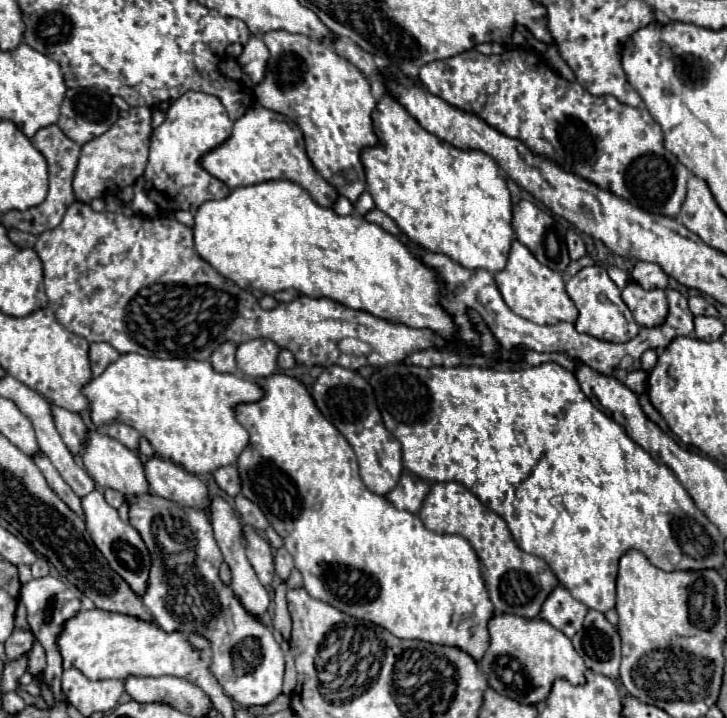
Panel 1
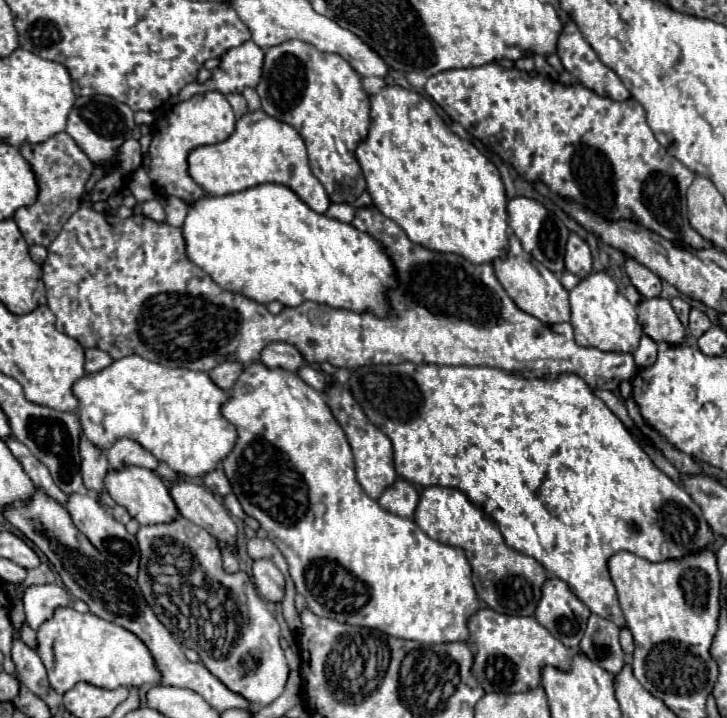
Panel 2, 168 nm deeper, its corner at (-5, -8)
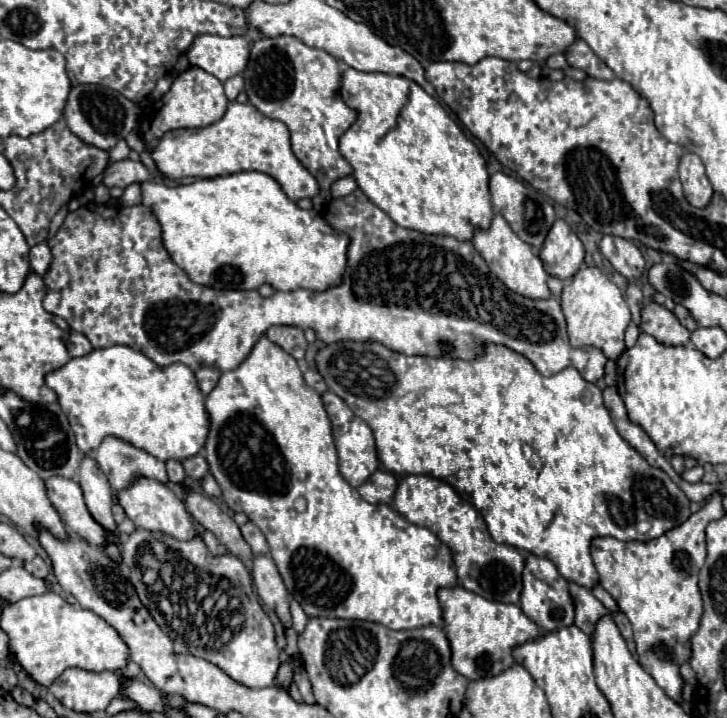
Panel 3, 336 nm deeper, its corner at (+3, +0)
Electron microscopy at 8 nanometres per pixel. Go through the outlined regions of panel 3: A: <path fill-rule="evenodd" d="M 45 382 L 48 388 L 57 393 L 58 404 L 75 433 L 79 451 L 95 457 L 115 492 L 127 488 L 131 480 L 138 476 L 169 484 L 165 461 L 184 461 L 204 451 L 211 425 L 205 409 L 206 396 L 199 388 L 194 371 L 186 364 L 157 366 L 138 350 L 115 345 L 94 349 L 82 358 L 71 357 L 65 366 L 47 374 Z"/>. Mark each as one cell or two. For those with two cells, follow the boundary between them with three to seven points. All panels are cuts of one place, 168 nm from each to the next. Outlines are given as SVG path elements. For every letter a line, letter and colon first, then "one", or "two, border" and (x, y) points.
A: two, border (91, 453), (107, 435), (114, 435), (144, 449), (164, 462)

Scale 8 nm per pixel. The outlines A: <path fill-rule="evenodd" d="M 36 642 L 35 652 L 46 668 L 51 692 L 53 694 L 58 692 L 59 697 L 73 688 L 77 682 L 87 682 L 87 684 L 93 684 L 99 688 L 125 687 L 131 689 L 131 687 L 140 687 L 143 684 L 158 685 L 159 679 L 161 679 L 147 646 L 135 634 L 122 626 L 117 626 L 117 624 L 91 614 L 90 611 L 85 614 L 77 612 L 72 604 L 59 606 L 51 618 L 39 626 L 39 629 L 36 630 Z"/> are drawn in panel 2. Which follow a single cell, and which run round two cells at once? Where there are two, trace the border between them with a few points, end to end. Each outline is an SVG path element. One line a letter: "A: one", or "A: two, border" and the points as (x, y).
A: one

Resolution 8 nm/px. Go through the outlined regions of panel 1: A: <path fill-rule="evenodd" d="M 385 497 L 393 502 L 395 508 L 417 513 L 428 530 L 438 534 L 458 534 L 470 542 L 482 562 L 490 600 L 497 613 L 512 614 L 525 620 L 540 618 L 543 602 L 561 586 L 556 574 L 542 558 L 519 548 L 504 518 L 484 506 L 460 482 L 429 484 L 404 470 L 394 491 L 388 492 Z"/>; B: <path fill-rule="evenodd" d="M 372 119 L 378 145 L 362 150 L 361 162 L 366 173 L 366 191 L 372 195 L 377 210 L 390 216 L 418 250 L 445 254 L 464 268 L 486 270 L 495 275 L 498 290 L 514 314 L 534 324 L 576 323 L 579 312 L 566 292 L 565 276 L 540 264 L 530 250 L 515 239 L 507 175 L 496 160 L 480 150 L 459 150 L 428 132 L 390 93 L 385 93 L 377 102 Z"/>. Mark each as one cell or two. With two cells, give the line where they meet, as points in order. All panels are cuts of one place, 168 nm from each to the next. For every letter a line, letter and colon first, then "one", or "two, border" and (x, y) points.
A: two, border (430, 484), (429, 491), (417, 513)
B: two, border (515, 239), (511, 243), (505, 266), (495, 275)

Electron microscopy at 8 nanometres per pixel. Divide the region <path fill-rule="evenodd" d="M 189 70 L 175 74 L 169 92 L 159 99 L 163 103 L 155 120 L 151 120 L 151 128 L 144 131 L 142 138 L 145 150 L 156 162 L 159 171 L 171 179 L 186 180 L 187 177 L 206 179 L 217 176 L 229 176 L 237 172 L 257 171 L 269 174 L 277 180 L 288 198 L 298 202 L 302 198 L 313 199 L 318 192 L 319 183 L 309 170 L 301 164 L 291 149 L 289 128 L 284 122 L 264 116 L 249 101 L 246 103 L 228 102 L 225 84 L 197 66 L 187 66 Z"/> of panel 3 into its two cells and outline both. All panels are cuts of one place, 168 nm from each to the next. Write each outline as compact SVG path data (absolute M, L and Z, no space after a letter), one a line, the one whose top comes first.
M189 65L187 68L189 70L181 72L179 76L178 72L175 74L169 92L158 101L159 104L163 103L159 114L155 116L155 120L151 120L151 128L147 130L147 134L145 131L142 134L142 138L145 140L145 150L148 153L152 153L159 145L163 135L171 130L211 126L225 115L228 108L225 84L197 66Z
M249 101L228 102L223 118L211 126L167 132L150 155L159 171L171 179L185 181L187 177L206 179L257 171L275 178L283 192L295 203L302 198L313 199L320 191L315 177L293 153L287 125L264 116Z

